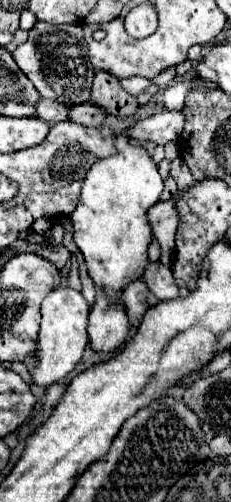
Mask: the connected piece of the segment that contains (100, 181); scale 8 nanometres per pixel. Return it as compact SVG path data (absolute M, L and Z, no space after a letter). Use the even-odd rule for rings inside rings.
M117 136L117 156L95 162L83 182L81 200L71 214L73 240L85 258L89 278L103 288L111 304L123 304L121 294L127 284L139 280L149 264L147 248L153 240L153 230L147 220L147 210L159 202L163 178L149 154L131 144L127 136Z

